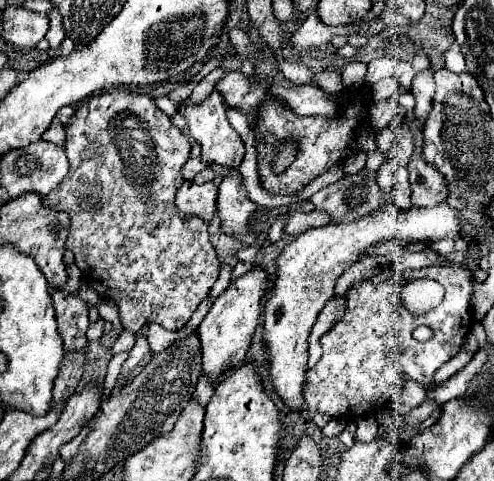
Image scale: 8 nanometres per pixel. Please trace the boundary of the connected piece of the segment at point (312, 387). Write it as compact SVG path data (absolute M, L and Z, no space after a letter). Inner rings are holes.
M459 264L453 266L431 266L429 272L431 280L441 282L441 286L445 286L445 290L459 290L459 298L457 302L441 302L441 306L437 306L435 310L423 314L411 314L405 306L403 306L403 298L401 298L401 286L397 286L393 280L385 280L379 284L365 280L355 282L353 286L349 286L349 290L345 292L345 314L343 318L321 336L321 348L323 348L323 356L321 360L309 368L305 372L305 384L303 384L303 400L305 400L305 414L307 420L313 420L315 414L327 414L333 418L349 418L355 420L357 416L363 414L375 414L375 410L383 408L383 402L393 400L401 394L405 380L403 374L409 376L411 380L417 380L423 386L429 386L433 382L433 374L437 372L437 368L441 368L445 362L449 362L461 348L461 344L467 338L467 332L471 328L473 316L471 316L471 292L473 292L473 284L469 280L469 276L459 268ZM419 324L427 324L433 328L433 338L429 342L418 342L411 336L413 328L417 328Z

